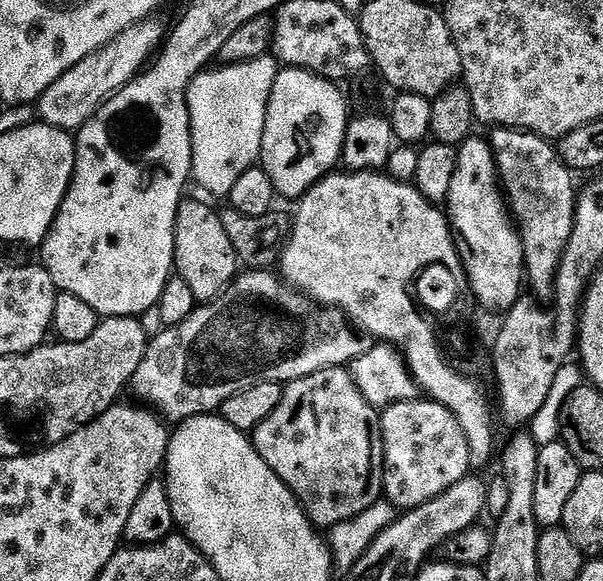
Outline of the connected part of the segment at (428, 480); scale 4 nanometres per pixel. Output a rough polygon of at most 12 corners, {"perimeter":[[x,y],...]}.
{"perimeter":[[428,396],[380,415],[383,494],[422,506],[470,473],[457,417]]}

